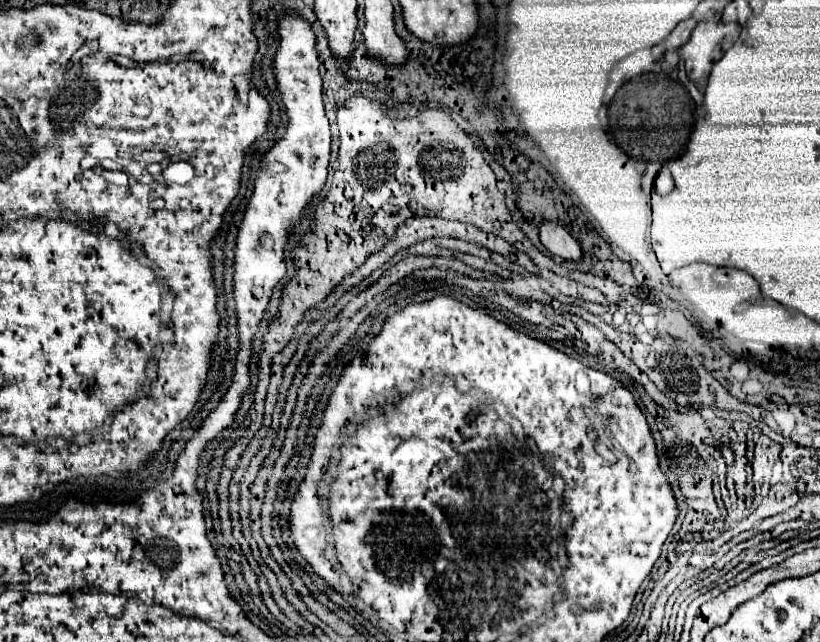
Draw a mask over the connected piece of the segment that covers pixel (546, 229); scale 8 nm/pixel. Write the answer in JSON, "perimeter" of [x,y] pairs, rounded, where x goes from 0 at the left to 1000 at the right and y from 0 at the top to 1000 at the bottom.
{"perimeter":[[[661,346],[659,349],[659,377],[666,383],[666,389],[676,399],[683,399],[688,405],[705,408],[710,402],[707,380],[693,364],[693,358],[676,346]]]}

